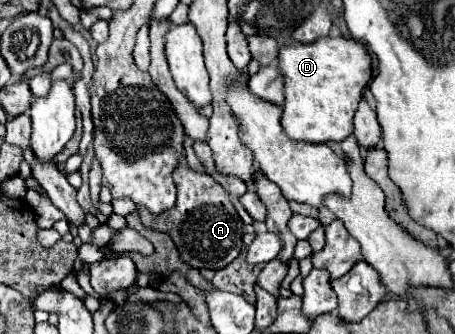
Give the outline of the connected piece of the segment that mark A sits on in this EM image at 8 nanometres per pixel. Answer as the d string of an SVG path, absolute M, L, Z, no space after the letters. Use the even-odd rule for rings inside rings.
M182 158L182 162L178 162L178 166L174 168L174 184L178 192L188 192L188 196L180 196L176 200L176 206L164 210L162 214L150 214L145 207L137 207L144 226L148 226L148 220L152 220L154 222L152 228L166 230L172 236L174 244L178 246L180 258L194 268L220 270L228 266L242 252L244 246L242 244L244 224L238 212L234 210L228 192L218 182L214 182L214 178L192 170L186 158ZM202 252L204 252L204 260L202 260Z

